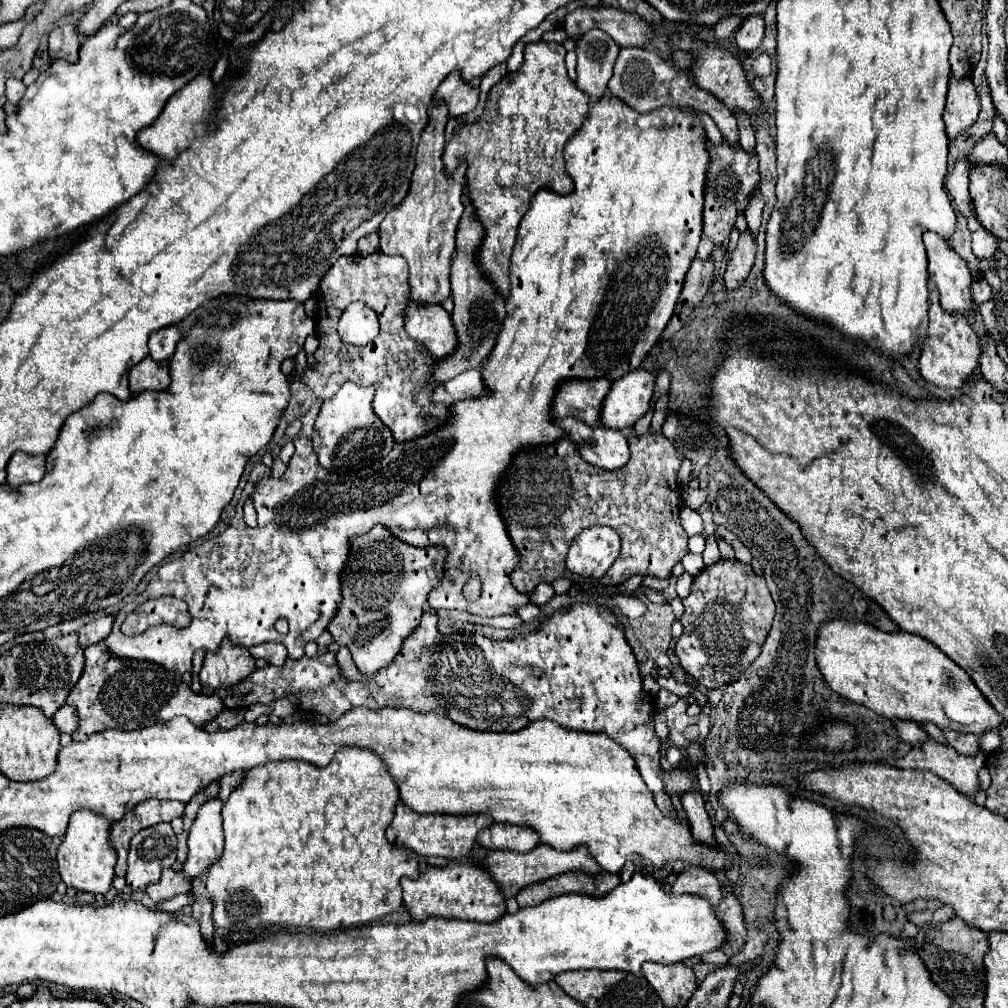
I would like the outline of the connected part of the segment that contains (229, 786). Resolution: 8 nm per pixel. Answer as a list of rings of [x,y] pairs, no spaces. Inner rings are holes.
[[[232,771],[232,773],[224,775],[224,777],[218,781],[218,785],[220,785],[220,793],[218,793],[218,797],[220,797],[222,801],[226,801],[226,799],[228,799],[230,791],[238,785],[240,777],[242,777],[242,771]]]

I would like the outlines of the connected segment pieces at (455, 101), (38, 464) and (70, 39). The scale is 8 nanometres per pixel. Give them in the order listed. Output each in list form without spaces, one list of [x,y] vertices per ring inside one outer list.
[[[452,71],[440,83],[434,101],[444,101],[448,105],[450,117],[462,117],[476,109],[478,97],[480,97],[480,89],[466,83],[458,71]]]
[[[16,451],[8,463],[8,485],[36,483],[46,473],[46,455],[28,455]]]
[[[74,25],[54,27],[50,31],[48,55],[52,59],[66,59],[68,63],[74,63],[78,59],[78,49],[80,49],[80,35]]]

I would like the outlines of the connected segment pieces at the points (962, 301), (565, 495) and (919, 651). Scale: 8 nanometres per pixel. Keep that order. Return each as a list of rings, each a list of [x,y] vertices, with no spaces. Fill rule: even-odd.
[[[926,231],[922,239],[928,253],[928,275],[938,287],[940,305],[950,313],[970,311],[974,303],[970,295],[972,273],[968,263],[958,257],[944,237]]]
[[[646,433],[642,437],[630,435],[630,453],[632,455],[628,465],[618,471],[604,471],[588,465],[586,461],[582,461],[582,457],[578,457],[574,443],[570,443],[566,437],[550,445],[530,445],[516,453],[512,463],[500,477],[496,503],[506,523],[508,537],[520,557],[518,565],[510,573],[510,581],[520,593],[530,595],[538,583],[552,583],[558,577],[566,577],[568,569],[564,559],[572,539],[580,531],[594,525],[608,525],[622,539],[622,551],[606,575],[610,579],[610,585],[620,585],[636,573],[660,579],[668,579],[672,575],[674,565],[678,565],[688,551],[688,535],[680,525],[682,489],[676,483],[676,471],[684,457],[662,433]]]
[[[832,619],[820,623],[814,655],[832,691],[882,717],[910,719],[916,723],[932,721],[940,729],[974,735],[1004,725],[1000,713],[982,697],[978,687],[970,681],[970,675],[954,665],[940,649],[934,649],[934,645],[914,633],[884,633],[862,621]]]

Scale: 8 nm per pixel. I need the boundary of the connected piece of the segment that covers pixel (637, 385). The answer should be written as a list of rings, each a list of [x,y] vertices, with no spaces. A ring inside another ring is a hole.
[[[638,369],[616,379],[602,401],[600,423],[608,429],[632,427],[648,409],[654,393],[654,373]]]

